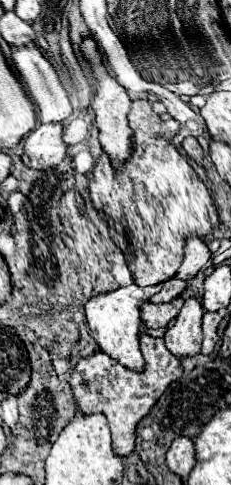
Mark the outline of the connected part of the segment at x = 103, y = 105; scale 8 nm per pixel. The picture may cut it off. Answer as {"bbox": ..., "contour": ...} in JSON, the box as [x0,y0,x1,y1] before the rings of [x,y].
{"bbox":[80,37,132,169],"contour":[[[86,37],[86,39],[82,41],[80,49],[82,49],[84,57],[90,61],[92,71],[94,71],[94,77],[98,79],[98,91],[96,91],[96,97],[94,97],[94,101],[92,101],[92,109],[94,109],[94,113],[96,113],[96,125],[98,125],[98,131],[100,131],[100,133],[98,133],[98,139],[100,139],[100,145],[102,145],[104,153],[110,157],[112,167],[114,167],[114,169],[120,169],[120,167],[128,161],[128,157],[132,155],[132,129],[130,129],[128,119],[126,119],[132,101],[130,101],[126,89],[124,89],[114,77],[108,75],[104,63],[102,63],[102,55],[100,55],[100,51],[98,51],[96,41],[94,41],[92,37]]]}

